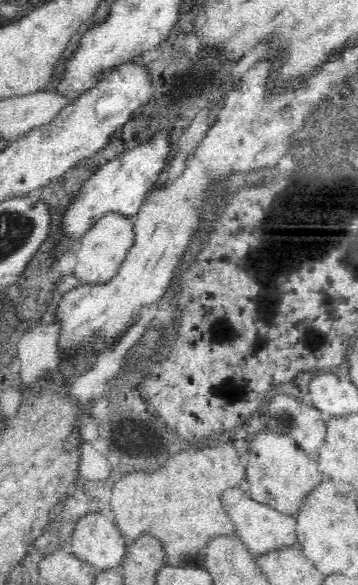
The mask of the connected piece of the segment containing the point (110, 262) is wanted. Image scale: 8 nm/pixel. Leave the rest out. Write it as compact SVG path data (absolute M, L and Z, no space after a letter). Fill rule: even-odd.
M109 213L86 231L80 239L80 248L76 252L78 262L73 269L74 278L78 280L79 285L109 283L118 274L134 242L133 226L128 217Z

